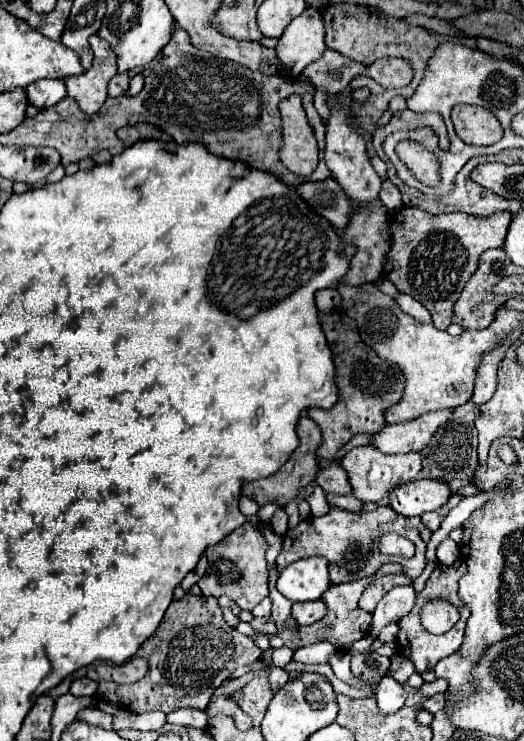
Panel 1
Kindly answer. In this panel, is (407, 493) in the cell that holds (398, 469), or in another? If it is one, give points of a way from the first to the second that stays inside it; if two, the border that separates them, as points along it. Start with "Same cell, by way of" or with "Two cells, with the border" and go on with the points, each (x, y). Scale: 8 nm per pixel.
Two cells, with the border (389, 494), (394, 488), (397, 488), (399, 485), (417, 479)

